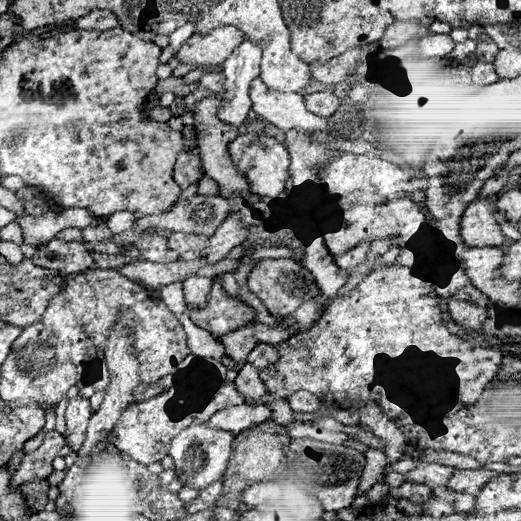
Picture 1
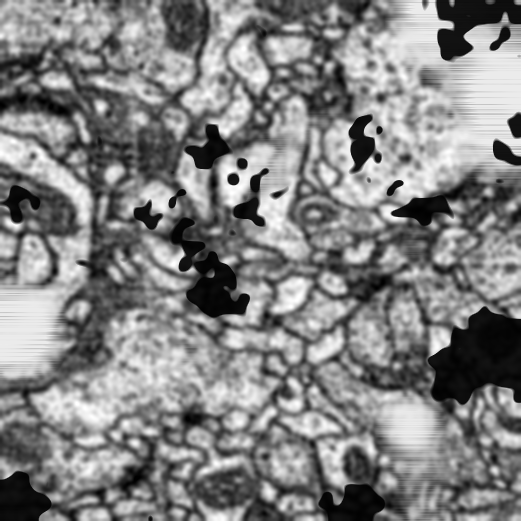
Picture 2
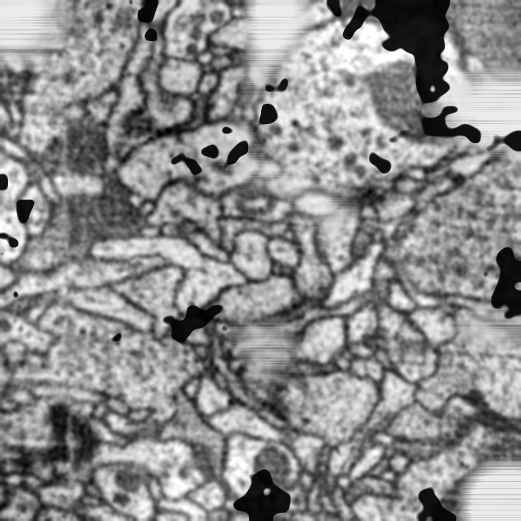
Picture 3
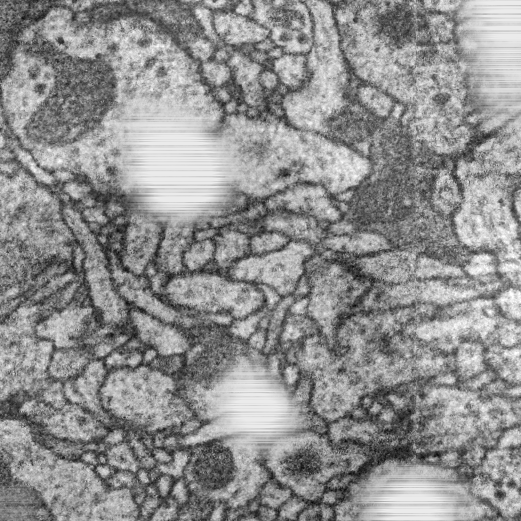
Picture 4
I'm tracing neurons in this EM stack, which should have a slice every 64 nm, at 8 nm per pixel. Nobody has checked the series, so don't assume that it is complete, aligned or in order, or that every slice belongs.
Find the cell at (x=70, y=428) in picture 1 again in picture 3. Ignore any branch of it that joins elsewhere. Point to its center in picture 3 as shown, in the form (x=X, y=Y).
(x=369, y=368)

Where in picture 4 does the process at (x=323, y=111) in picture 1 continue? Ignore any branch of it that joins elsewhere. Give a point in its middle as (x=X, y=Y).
(x=380, y=105)

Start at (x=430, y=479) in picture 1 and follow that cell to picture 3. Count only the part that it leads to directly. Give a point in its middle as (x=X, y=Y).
(x=67, y=495)

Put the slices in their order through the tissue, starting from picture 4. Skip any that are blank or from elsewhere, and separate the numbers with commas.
4, 3, 2, 1

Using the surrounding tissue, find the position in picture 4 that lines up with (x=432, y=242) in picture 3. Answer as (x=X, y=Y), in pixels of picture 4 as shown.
(x=49, y=244)

